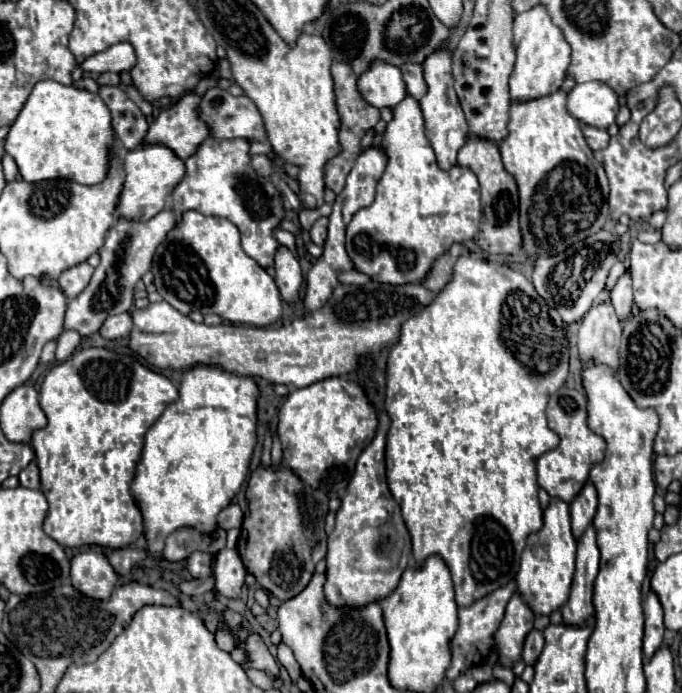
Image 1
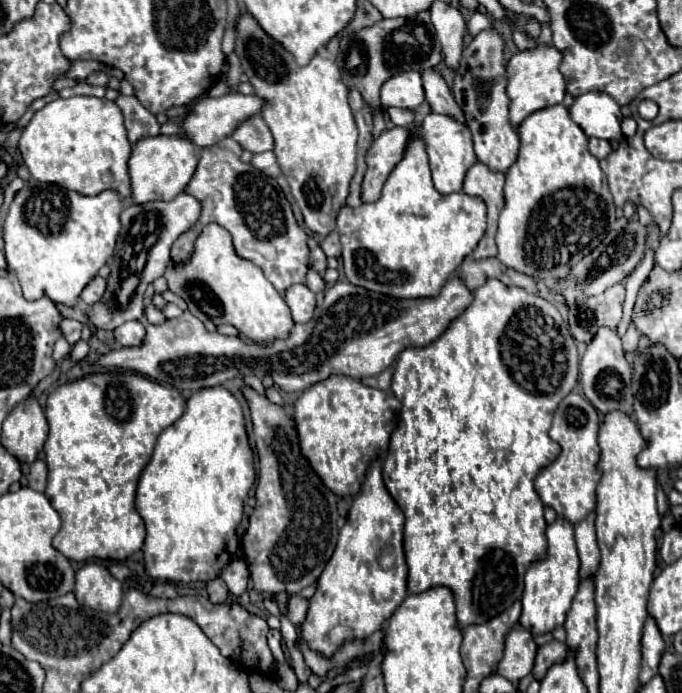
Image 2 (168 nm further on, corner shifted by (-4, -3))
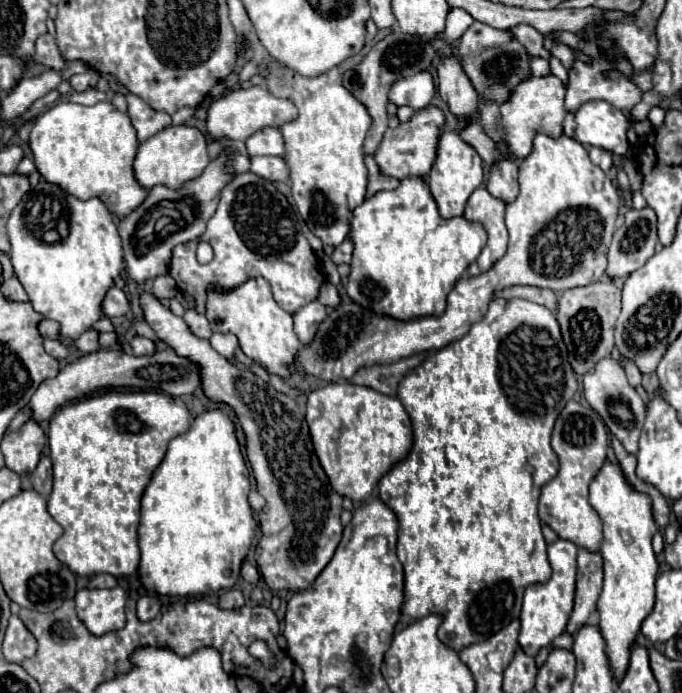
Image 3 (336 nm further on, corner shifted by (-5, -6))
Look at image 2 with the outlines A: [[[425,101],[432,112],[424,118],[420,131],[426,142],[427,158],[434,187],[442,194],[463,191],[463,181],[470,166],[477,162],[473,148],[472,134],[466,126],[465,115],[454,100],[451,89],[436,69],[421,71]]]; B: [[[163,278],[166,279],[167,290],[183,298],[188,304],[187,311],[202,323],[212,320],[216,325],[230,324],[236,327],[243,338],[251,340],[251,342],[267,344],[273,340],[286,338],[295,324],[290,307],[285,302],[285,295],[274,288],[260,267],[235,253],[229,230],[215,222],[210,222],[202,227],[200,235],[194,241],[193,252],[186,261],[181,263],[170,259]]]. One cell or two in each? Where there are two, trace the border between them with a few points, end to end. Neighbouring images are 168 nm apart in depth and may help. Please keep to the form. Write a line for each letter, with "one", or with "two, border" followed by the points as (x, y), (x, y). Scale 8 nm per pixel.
A: two, border (432, 112), (445, 113), (464, 122)
B: one

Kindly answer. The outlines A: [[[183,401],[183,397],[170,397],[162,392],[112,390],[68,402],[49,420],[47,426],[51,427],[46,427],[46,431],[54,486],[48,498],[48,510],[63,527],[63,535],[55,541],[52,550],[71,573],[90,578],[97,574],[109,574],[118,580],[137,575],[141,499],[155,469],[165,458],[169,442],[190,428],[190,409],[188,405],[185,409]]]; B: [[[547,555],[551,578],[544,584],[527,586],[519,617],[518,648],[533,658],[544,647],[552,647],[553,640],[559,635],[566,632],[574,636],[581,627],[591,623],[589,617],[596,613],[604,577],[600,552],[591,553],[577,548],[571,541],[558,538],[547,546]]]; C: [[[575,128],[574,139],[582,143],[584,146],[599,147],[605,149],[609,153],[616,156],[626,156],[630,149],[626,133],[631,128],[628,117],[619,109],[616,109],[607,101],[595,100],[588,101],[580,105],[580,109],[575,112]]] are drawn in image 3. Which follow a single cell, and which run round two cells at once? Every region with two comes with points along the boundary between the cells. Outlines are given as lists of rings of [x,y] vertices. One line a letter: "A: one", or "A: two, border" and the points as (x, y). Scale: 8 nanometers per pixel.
A: one
B: two, border (578, 548), (573, 605), (566, 623), (566, 631)
C: one

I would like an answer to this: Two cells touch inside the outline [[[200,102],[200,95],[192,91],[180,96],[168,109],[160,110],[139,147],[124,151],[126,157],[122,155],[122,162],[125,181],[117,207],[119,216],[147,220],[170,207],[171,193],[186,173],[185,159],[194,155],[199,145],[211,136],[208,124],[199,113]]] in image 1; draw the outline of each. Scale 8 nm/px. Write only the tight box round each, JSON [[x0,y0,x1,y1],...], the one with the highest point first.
[[144,91,211,159],[118,142,186,220]]

